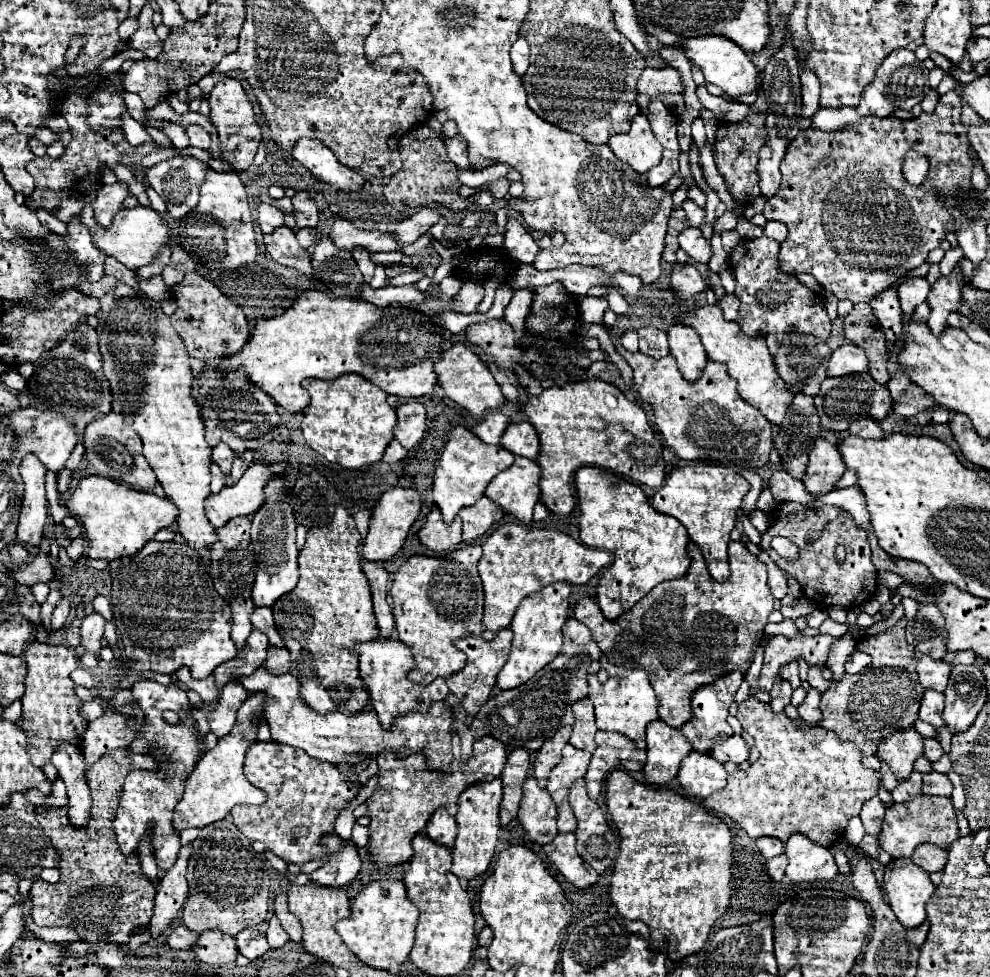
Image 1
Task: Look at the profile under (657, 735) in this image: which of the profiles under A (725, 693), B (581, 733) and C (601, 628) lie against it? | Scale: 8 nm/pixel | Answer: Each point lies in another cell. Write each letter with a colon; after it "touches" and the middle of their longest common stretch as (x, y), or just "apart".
A: touches (686, 738)
B: apart
C: touches (668, 725)

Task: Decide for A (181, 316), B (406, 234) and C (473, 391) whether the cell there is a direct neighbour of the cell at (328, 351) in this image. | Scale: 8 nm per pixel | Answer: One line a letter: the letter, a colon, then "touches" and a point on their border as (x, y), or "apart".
A: touches (238, 351)
B: apart
C: touches (436, 369)

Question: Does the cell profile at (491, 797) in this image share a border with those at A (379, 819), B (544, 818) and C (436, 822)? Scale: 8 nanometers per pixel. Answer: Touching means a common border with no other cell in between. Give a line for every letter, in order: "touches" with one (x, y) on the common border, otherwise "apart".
A: touches (467, 788)
B: apart
C: touches (456, 831)

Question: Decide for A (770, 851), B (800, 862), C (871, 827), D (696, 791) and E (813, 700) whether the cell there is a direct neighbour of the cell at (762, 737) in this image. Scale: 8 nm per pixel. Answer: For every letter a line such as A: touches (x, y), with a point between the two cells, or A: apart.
A: touches (770, 836)
B: touches (808, 838)
C: touches (865, 802)
D: touches (718, 789)
E: touches (810, 724)

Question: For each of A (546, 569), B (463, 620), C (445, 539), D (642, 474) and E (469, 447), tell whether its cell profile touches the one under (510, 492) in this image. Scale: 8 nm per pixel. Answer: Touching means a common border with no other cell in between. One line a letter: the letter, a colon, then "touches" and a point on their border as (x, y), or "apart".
A: touches (522, 522)
B: apart
C: apart
D: touches (539, 479)
E: touches (498, 473)

